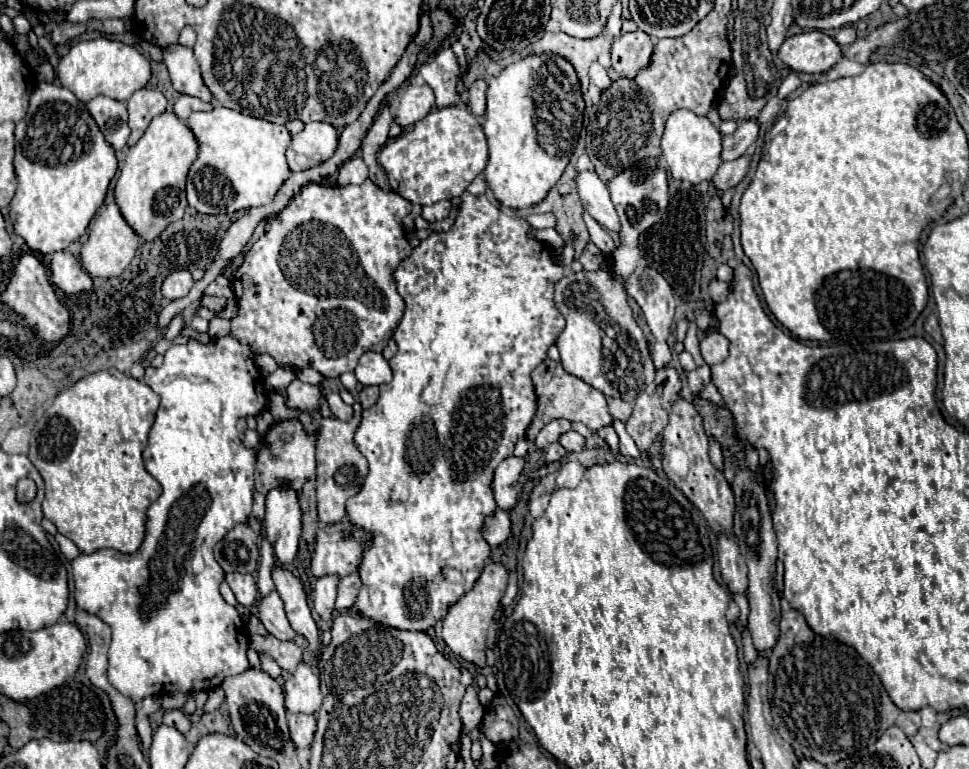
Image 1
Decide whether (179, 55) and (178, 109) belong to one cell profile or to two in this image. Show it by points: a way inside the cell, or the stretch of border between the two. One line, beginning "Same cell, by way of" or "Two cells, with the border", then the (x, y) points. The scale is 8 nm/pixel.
Two cells, with the border (180, 95), (194, 96), (195, 98), (201, 99), (203, 102), (213, 104)

